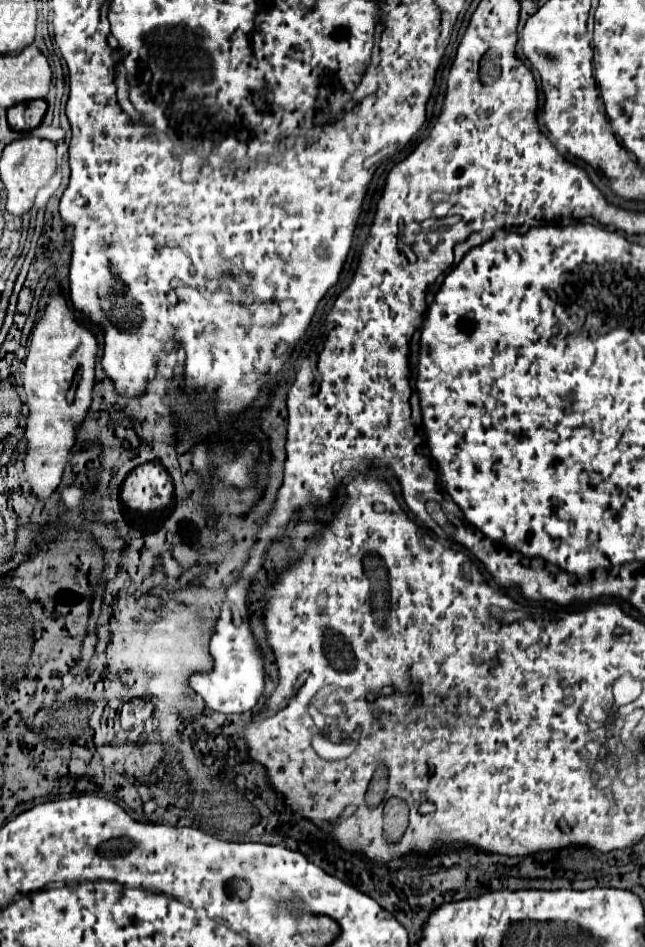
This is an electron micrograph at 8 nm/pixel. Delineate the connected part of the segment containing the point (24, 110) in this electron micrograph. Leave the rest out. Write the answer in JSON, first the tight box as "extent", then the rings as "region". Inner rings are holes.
{"extent":[8,100,48,132],"region":[[[46,100],[20,102],[12,108],[8,108],[8,122],[18,132],[30,132],[42,122],[42,118],[46,114],[46,108],[48,108]]]}

